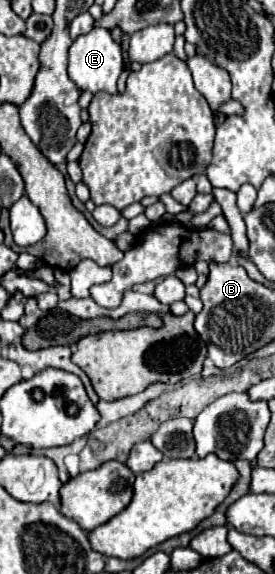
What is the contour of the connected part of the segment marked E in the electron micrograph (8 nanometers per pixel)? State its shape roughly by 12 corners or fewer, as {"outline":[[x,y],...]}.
{"outline":[[106,28],[78,36],[68,74],[80,90],[114,94],[120,44]]}

